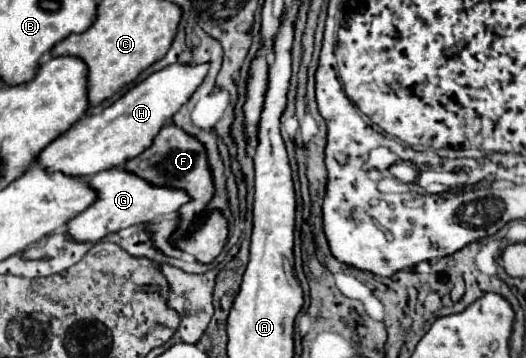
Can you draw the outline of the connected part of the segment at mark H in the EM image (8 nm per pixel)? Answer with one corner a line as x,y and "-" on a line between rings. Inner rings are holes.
171,64
151,74
147,80
123,94
117,102
107,106
101,114
81,116
81,120
77,120
77,124
73,124
65,136
59,136
53,140
53,144
41,150
37,162
45,168
45,172
61,172
73,178
89,178
97,172
103,172
105,168
117,168
125,164
125,160
131,160
149,148
157,132
171,122
171,118
203,82
207,68
207,64

